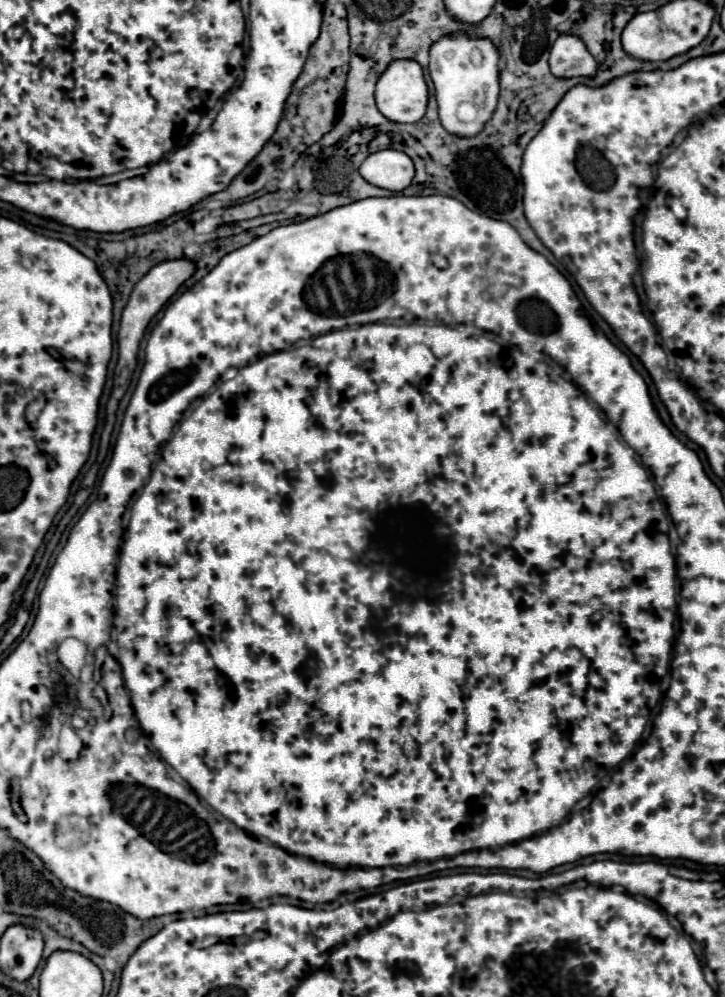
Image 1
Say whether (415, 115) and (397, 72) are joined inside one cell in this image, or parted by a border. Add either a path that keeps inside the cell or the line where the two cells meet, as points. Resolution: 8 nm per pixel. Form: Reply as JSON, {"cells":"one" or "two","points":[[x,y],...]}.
{"cells":"one","points":[[417,113]]}

